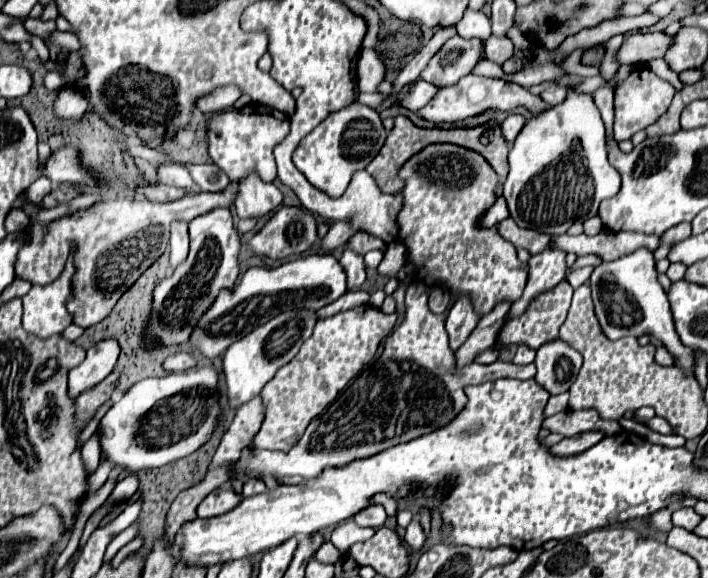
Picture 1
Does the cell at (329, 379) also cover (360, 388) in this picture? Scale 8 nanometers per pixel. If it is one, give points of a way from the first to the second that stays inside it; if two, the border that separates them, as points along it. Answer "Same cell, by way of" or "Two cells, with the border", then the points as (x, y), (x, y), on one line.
Two cells, with the border (291, 449), (300, 441), (308, 424), (314, 418), (321, 416), (323, 411), (326, 411), (326, 408), (348, 387), (348, 384), (372, 361)

